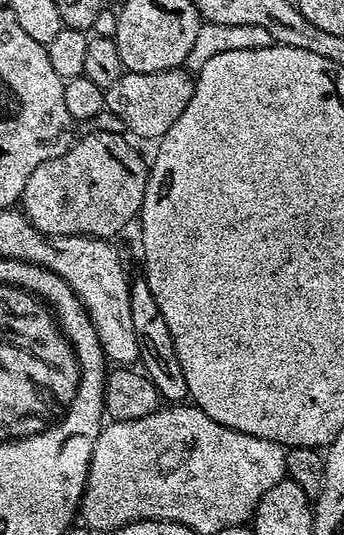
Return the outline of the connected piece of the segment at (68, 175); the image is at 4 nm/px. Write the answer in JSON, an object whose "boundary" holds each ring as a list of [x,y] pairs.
{"boundary":[[[87,132],[74,139],[59,158],[51,158],[35,166],[19,201],[20,211],[45,236],[97,236],[101,240],[113,238],[129,223],[138,219],[143,206],[145,184],[149,181],[149,164],[137,153],[134,141],[119,132]]]}

